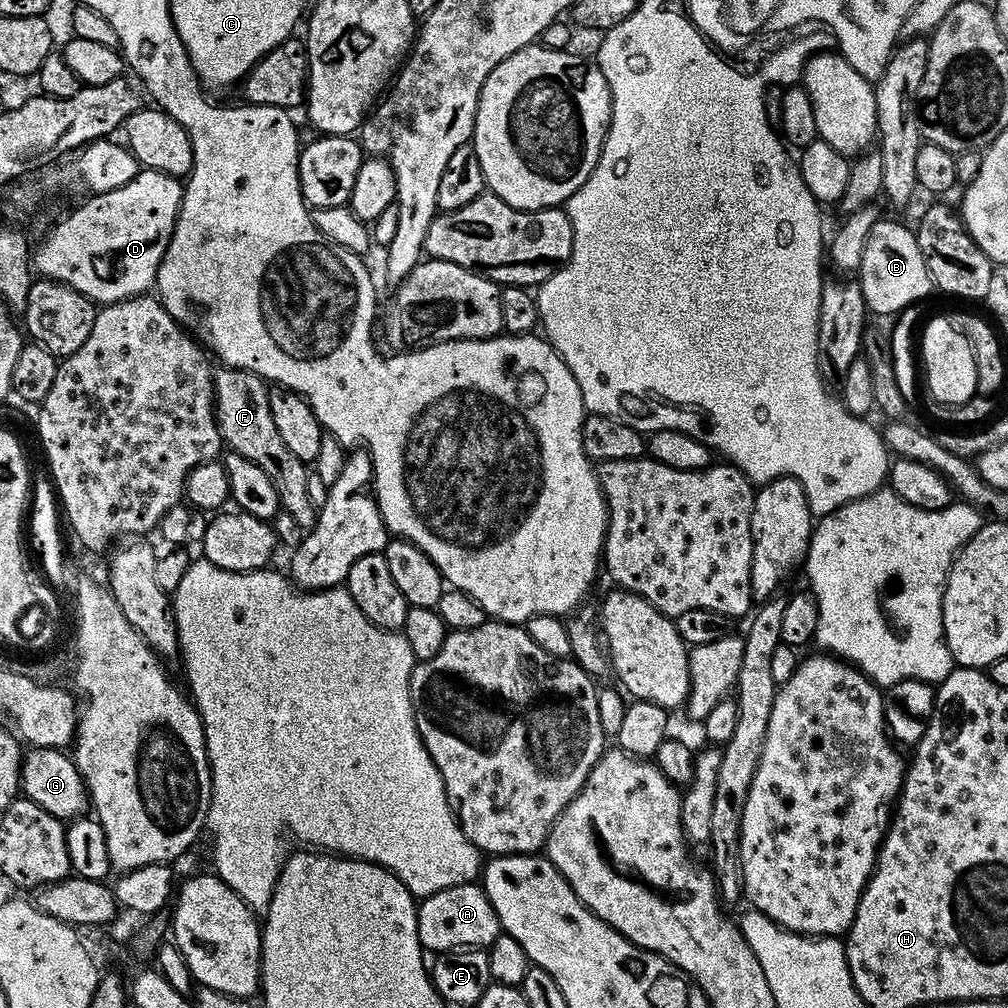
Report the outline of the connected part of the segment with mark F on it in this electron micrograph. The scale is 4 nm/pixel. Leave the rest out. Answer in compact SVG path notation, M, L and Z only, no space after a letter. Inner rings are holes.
M227 366L221 367L215 373L214 383L216 421L220 427L221 441L231 451L254 462L254 466L259 466L266 474L266 478L274 482L281 509L290 513L305 530L312 528L316 525L318 510L314 502L310 502L310 494L306 494L306 478L310 468L305 461L294 458L294 454L290 454L286 442L282 442L282 437L274 427L274 417L270 414L269 385L252 372L243 372L240 368Z

